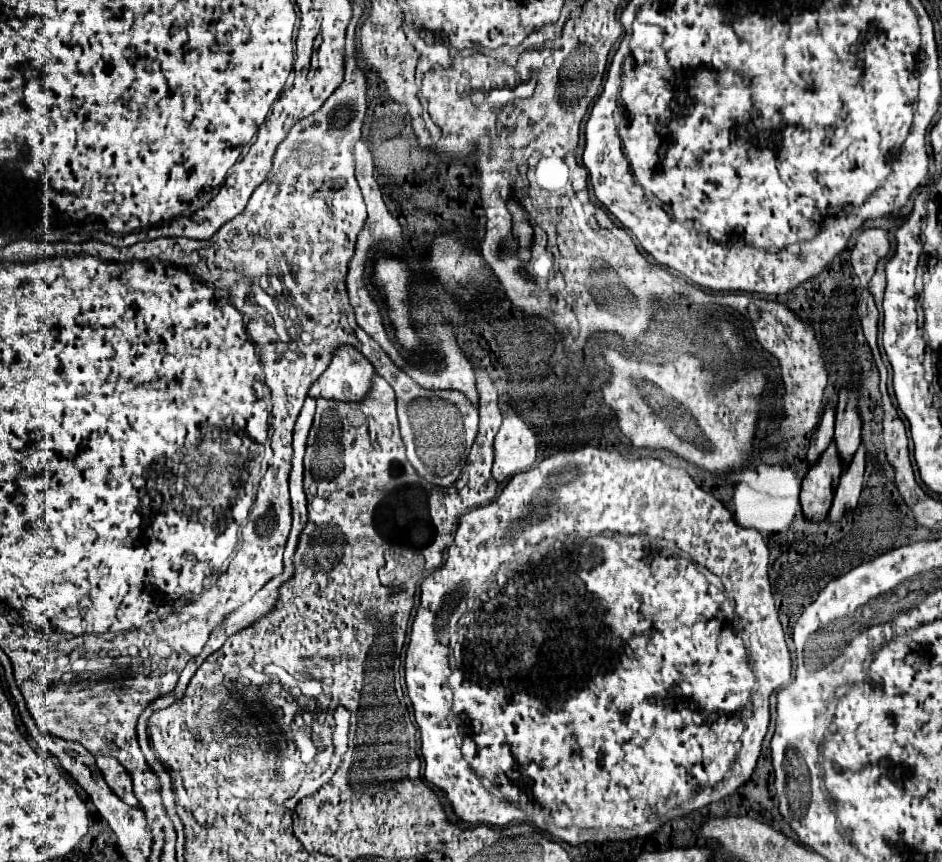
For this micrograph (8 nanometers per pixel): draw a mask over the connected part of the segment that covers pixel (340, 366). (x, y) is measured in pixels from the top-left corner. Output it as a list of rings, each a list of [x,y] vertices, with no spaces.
[[[338,345],[338,349],[334,349],[334,357],[326,373],[322,373],[322,377],[318,377],[318,381],[314,381],[314,385],[310,387],[310,397],[360,401],[370,389],[372,375],[374,375],[374,367],[370,365],[370,361],[366,361],[366,357],[362,357],[362,353],[358,353],[358,349],[350,349],[350,345]]]

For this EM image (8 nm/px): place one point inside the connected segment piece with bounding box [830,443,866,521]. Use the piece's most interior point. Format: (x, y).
(850, 485)

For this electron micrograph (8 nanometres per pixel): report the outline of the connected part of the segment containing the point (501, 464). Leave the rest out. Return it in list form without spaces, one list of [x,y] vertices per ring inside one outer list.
[[[506,417],[494,441],[492,477],[498,484],[526,471],[536,461],[536,437],[520,417]]]

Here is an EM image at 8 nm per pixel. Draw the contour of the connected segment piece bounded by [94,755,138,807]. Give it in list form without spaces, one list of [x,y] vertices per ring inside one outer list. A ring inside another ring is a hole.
[[[94,755],[96,759],[96,765],[98,769],[102,771],[104,775],[104,781],[108,783],[108,787],[122,799],[126,801],[128,805],[138,805],[134,793],[132,793],[132,779],[128,775],[128,771],[118,763],[114,761],[114,757],[106,757],[106,755]]]

